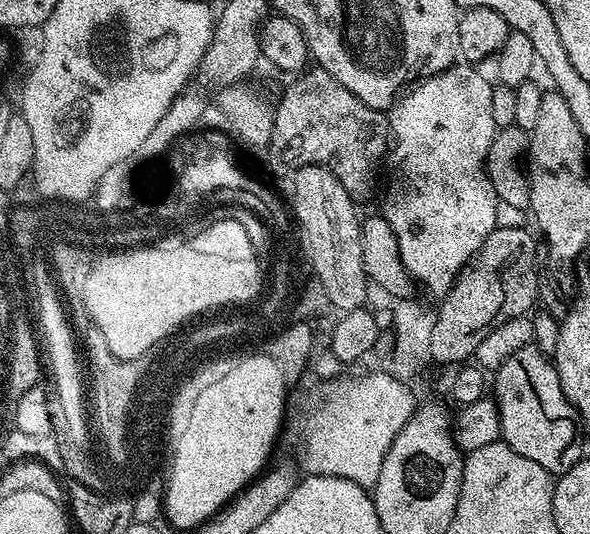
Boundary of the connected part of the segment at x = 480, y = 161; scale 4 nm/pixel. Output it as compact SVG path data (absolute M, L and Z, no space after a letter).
M455 65L430 79L421 80L417 85L411 86L388 112L392 140L392 150L388 155L388 163L391 163L390 188L386 191L386 200L383 201L380 211L386 216L388 225L392 225L392 233L396 233L396 245L400 245L400 257L404 261L408 273L414 278L415 284L421 290L423 287L428 294L436 295L436 297L448 294L456 281L456 277L464 269L464 265L477 253L480 245L484 245L486 238L498 226L496 209L499 200L493 191L492 181L486 175L486 154L489 153L489 147L493 144L496 134L496 128L492 121L492 83L478 71L481 70L474 65Z

